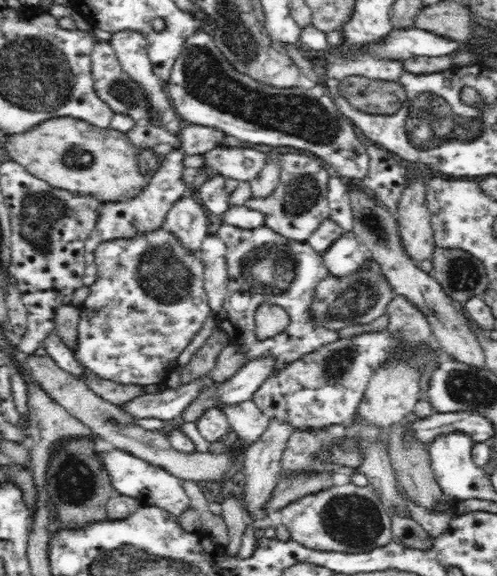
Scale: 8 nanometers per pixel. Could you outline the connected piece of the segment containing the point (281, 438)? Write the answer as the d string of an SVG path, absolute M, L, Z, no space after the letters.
M272 417L263 435L246 451L243 468L243 477L246 480L245 499L242 503L244 503L244 506L245 504L249 505L249 508L255 513L255 518L262 516L262 509L264 508L265 502L270 498L274 486L280 481L278 476L281 475L281 456L292 433L295 431L296 428L289 421L284 421L279 417Z

